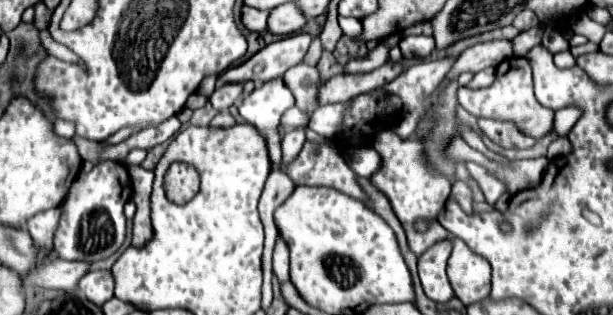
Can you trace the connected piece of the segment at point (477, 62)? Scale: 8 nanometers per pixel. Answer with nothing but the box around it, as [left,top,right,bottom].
[448,40,514,78]

